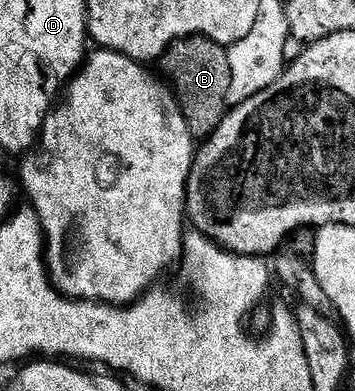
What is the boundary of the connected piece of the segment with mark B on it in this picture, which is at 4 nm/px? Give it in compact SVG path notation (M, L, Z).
M210 35L180 37L167 47L160 58L160 64L166 68L165 76L176 86L191 126L198 131L213 131L226 118L230 105L229 88L233 71L227 46Z

